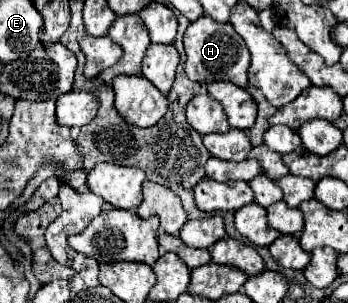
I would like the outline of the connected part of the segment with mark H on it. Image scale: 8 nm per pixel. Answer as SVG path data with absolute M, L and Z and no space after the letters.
M201 16L189 24L183 44L185 44L185 52L187 52L185 70L191 80L195 80L195 82L229 80L241 88L247 86L247 68L249 68L251 56L249 56L249 50L247 50L243 38L233 30L233 26L229 22L219 24L209 16Z

